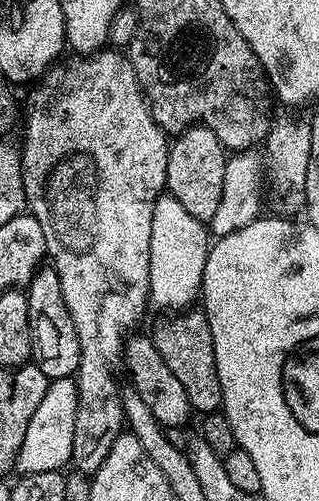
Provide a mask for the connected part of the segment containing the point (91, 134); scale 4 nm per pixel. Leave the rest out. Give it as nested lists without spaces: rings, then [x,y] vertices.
[[[99,50],[71,57],[71,60],[55,63],[29,89],[26,104],[24,100],[26,141],[20,144],[20,155],[28,211],[44,230],[46,256],[58,272],[64,302],[72,314],[82,347],[76,373],[78,405],[70,464],[75,473],[93,477],[94,472],[104,466],[112,442],[124,431],[124,392],[118,389],[114,371],[117,368],[119,371],[123,363],[124,341],[134,330],[130,328],[141,322],[146,312],[146,299],[152,296],[152,214],[166,186],[170,144],[167,133],[152,118],[134,67],[121,51]]]

